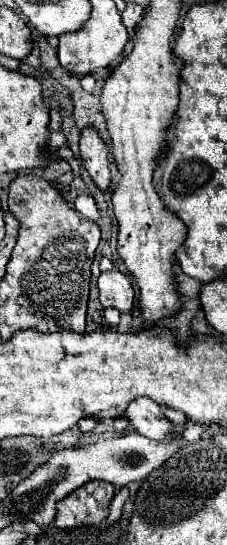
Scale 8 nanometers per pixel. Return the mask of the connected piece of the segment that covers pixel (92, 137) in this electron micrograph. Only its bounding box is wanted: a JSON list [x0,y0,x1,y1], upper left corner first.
[80,126,112,190]

